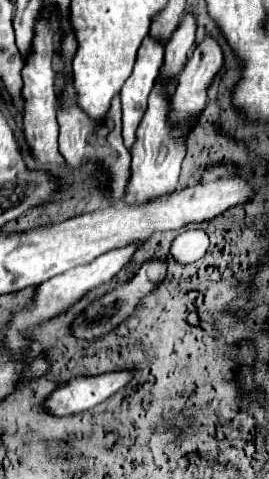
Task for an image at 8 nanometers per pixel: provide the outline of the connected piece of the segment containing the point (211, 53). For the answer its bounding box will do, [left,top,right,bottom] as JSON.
[171,36,223,124]

